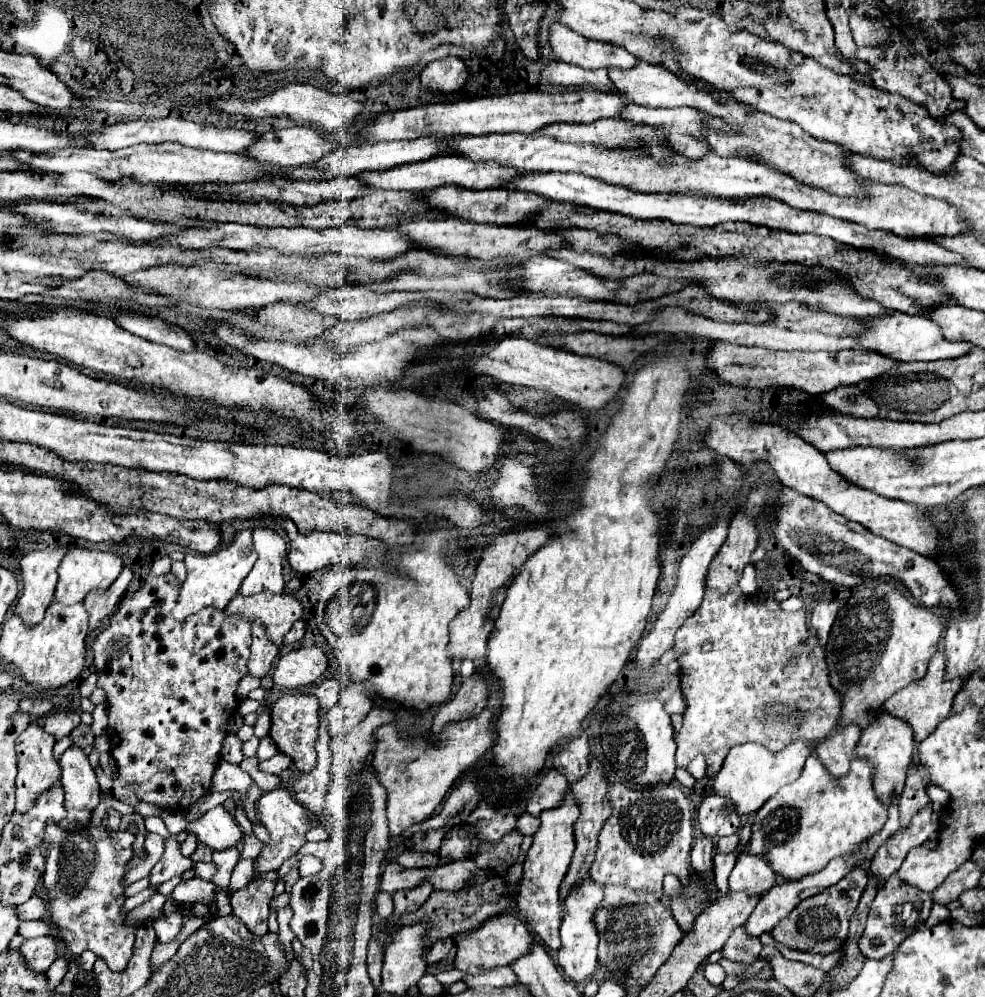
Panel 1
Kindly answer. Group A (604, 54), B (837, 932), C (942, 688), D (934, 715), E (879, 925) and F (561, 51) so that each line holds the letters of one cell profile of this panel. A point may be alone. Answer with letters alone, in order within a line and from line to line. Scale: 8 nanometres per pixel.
A F
B
C D
E

